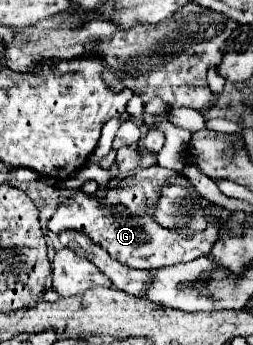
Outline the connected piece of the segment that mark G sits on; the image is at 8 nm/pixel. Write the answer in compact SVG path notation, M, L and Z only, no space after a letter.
M151 165L142 170L140 183L133 187L115 187L103 191L99 189L97 195L85 195L79 191L73 199L65 201L55 211L55 215L47 223L47 229L51 233L61 233L65 229L83 231L105 251L109 251L113 259L135 269L159 269L207 255L207 251L211 251L213 243L217 241L219 223L211 223L211 227L207 227L207 231L199 235L183 237L183 235L175 235L175 231L167 231L159 227L159 223L151 219L151 207L155 207L159 199L159 187L163 185L185 185L185 181L175 171L163 169L159 165Z

